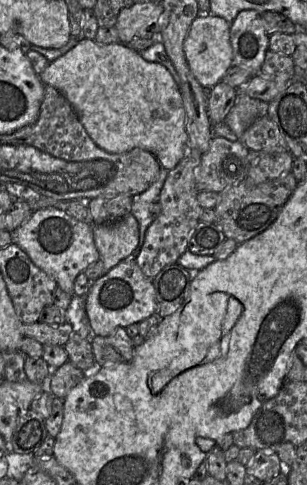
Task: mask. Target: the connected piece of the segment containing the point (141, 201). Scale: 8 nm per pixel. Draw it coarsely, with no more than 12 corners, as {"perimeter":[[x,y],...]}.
{"perimeter":[[161,167],[157,179],[132,197],[130,213],[139,225],[138,246],[154,219],[150,204],[158,200],[168,170]]}

